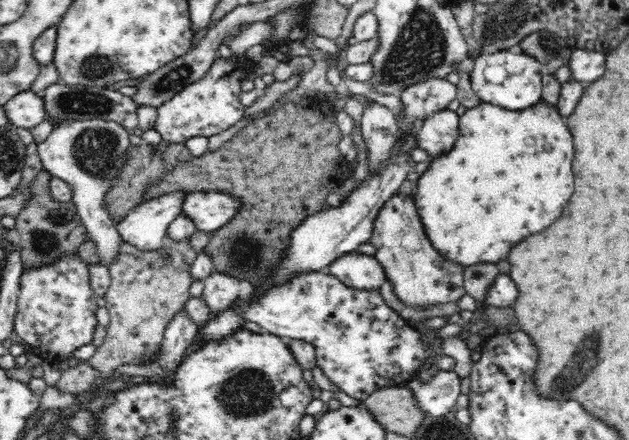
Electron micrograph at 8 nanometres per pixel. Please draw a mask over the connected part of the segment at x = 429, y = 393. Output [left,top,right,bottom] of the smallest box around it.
[405,371,461,417]

